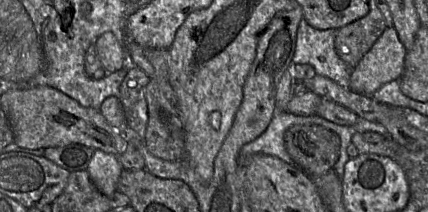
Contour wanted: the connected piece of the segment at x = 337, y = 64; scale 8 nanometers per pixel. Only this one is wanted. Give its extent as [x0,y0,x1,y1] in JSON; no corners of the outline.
[292,18,350,89]

